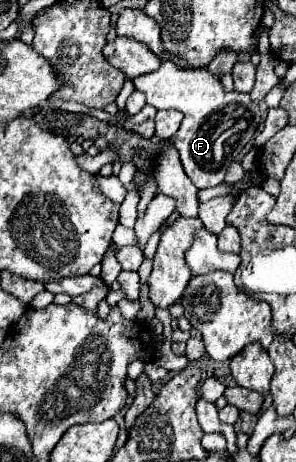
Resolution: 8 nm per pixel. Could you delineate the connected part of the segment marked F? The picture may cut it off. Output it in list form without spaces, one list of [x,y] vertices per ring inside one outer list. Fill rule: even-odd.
[[[164,62],[160,70],[142,74],[134,80],[136,90],[146,94],[146,102],[154,108],[174,108],[184,114],[181,126],[173,137],[182,166],[188,178],[198,188],[212,188],[224,182],[224,172],[230,162],[250,142],[260,124],[258,104],[248,94],[224,92],[220,80],[204,70],[182,70],[174,62]],[[224,124],[224,128],[220,128]]]

